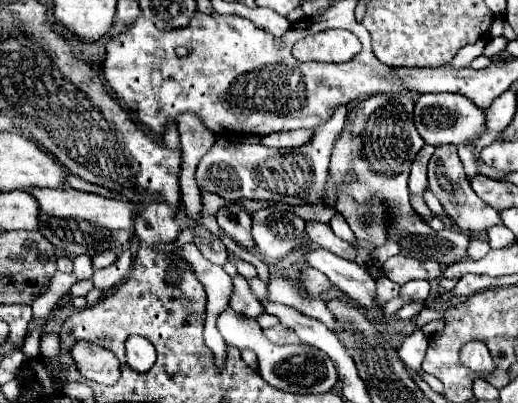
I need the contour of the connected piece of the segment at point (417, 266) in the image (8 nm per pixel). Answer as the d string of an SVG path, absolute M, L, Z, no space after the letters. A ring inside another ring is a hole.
M395 255L387 259L387 277L399 285L413 279L439 279L439 263L429 259L413 259Z

